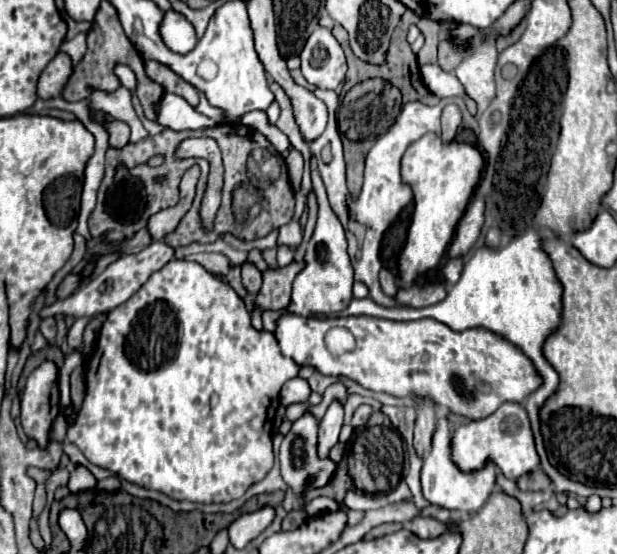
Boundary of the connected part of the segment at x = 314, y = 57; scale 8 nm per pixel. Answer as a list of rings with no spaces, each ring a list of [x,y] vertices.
[[[317,28],[309,36],[301,52],[301,72],[315,88],[335,90],[343,82],[347,74],[345,54],[329,28]]]

